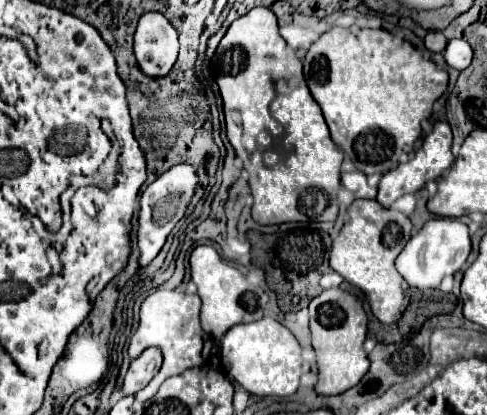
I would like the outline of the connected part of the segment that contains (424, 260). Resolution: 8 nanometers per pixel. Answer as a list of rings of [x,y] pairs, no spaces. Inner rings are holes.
[[[435,218],[429,220],[403,248],[403,252],[397,256],[395,266],[397,272],[415,288],[437,288],[441,280],[447,274],[455,274],[471,252],[471,240],[469,240],[469,228],[459,220],[449,218]]]

